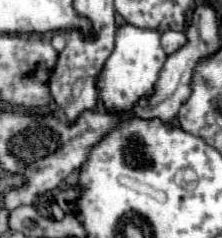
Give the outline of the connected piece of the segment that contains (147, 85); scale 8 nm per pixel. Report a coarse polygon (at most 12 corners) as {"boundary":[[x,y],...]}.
{"boundary":[[118,27],[100,75],[122,113],[152,95],[166,53],[156,29]]}

